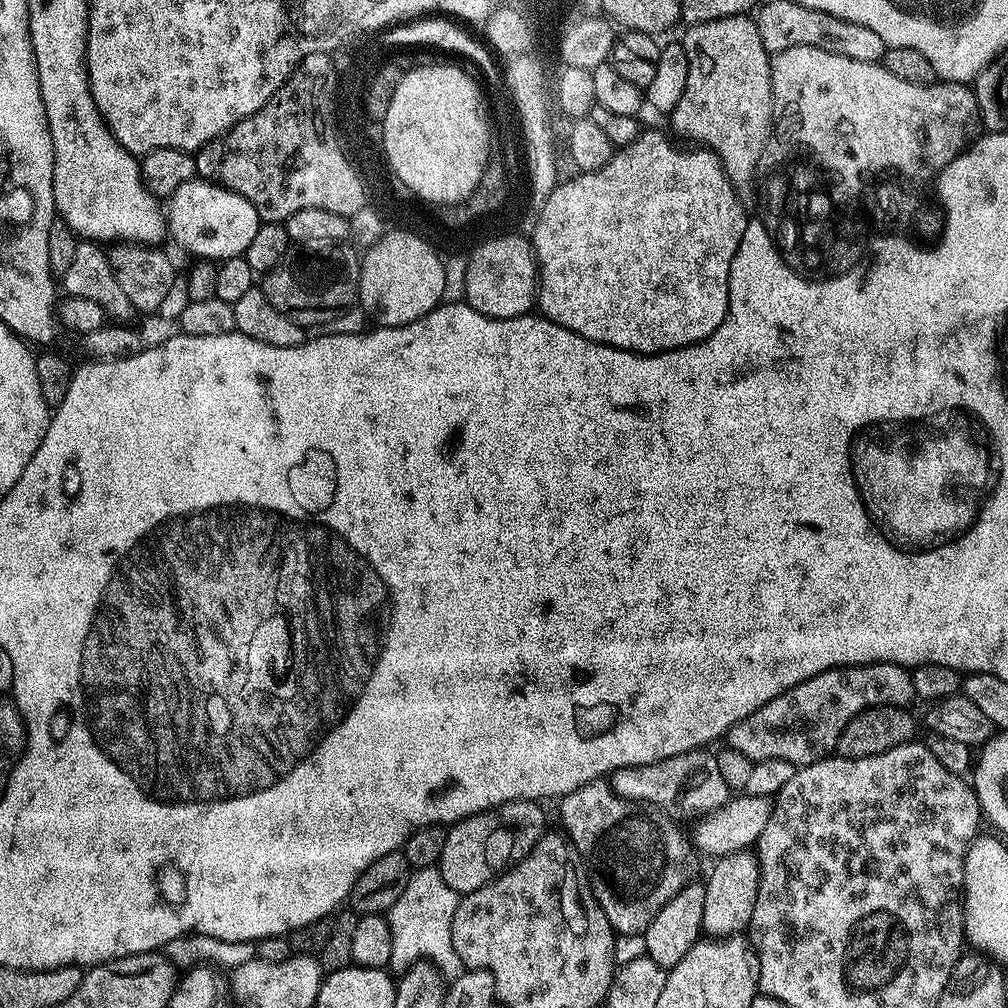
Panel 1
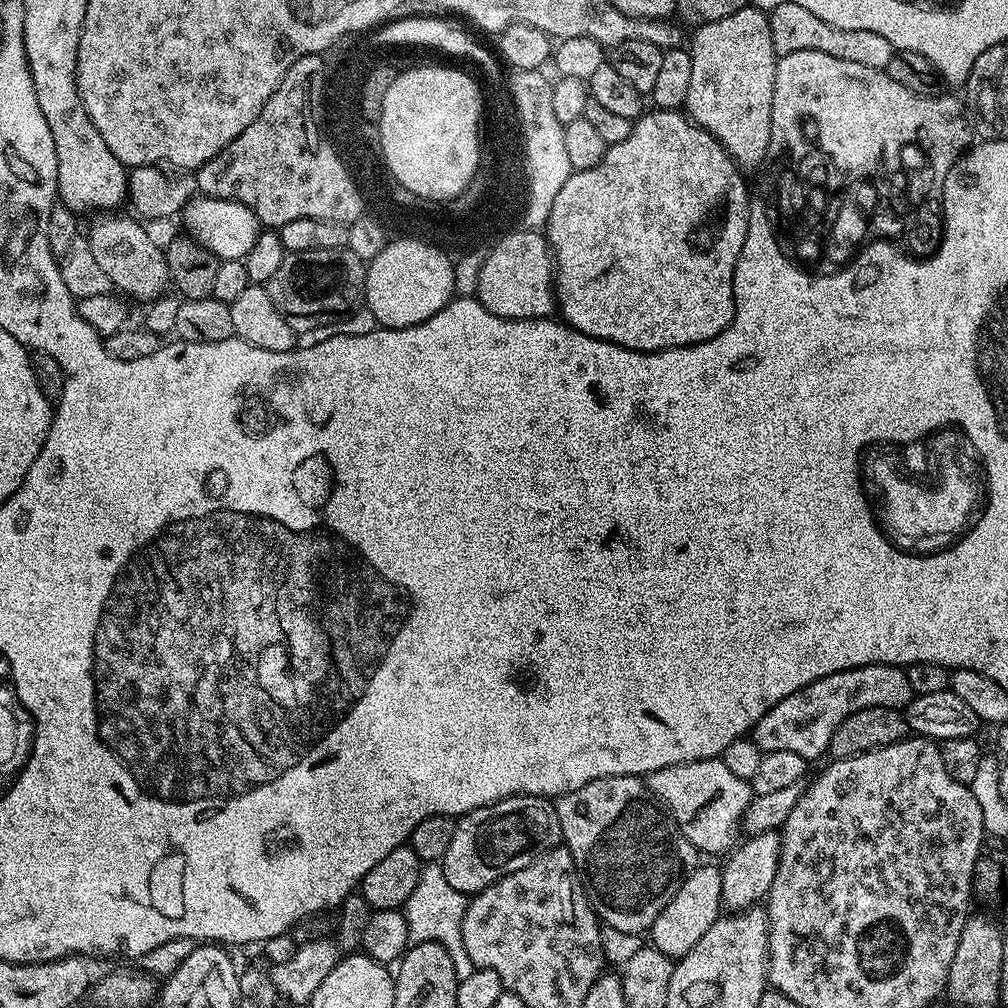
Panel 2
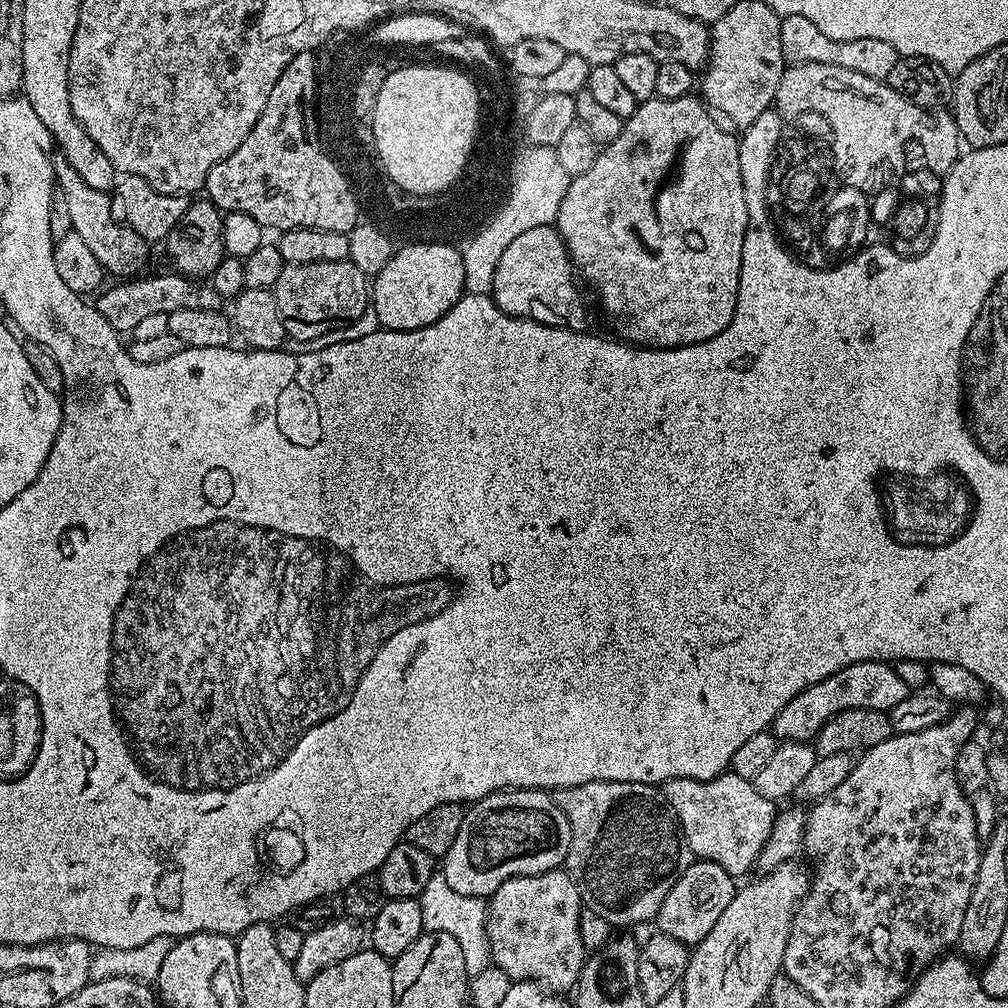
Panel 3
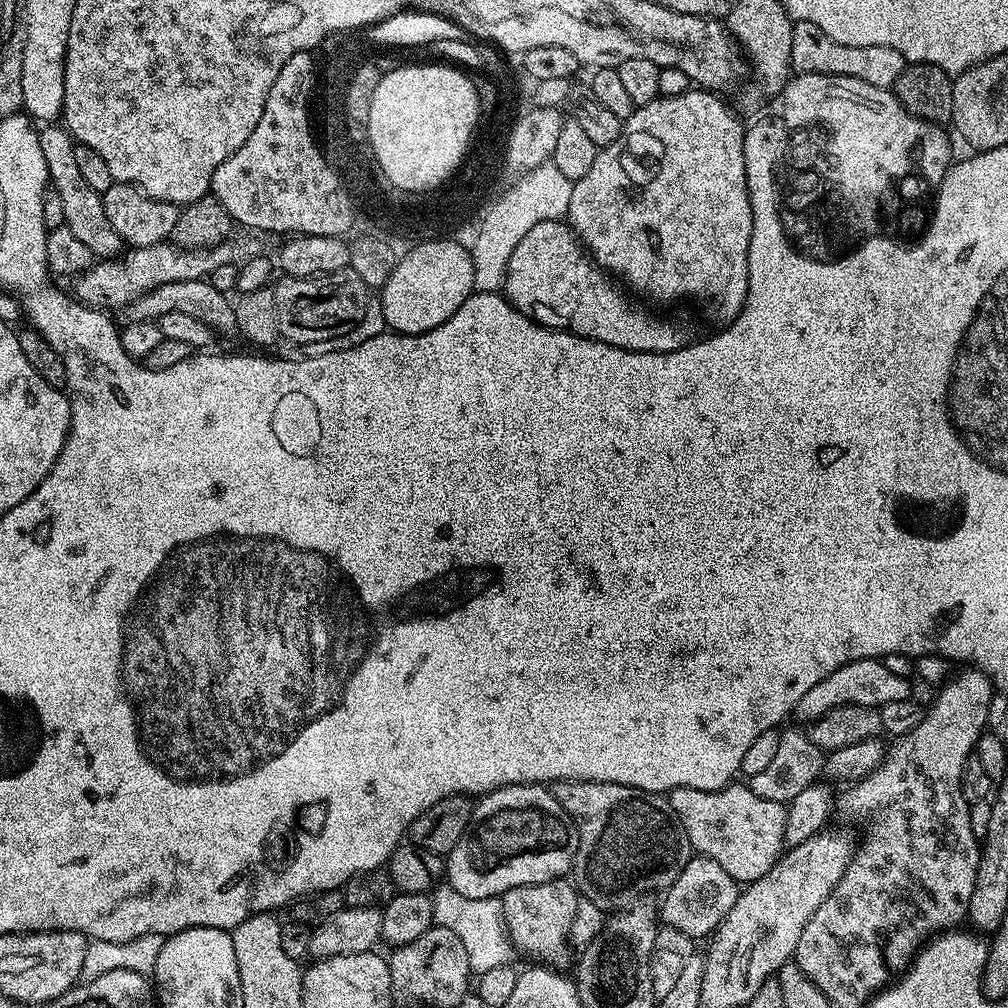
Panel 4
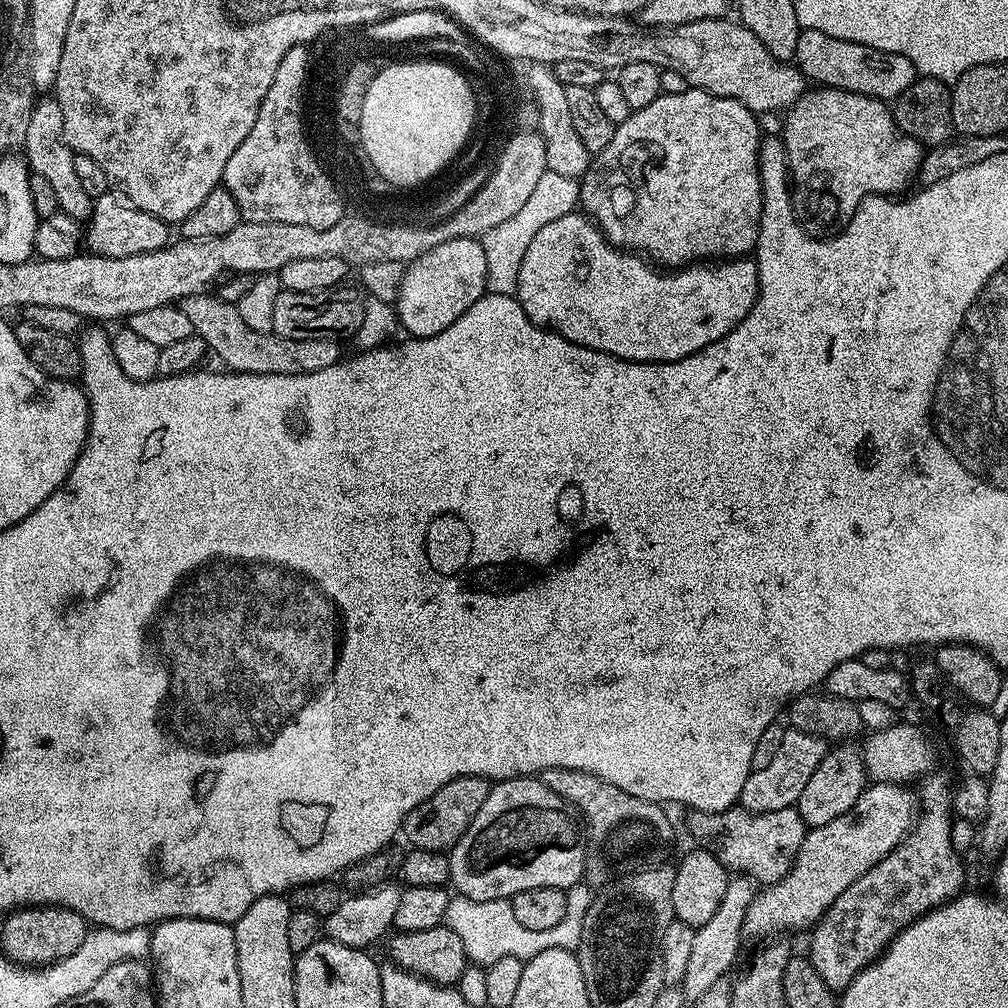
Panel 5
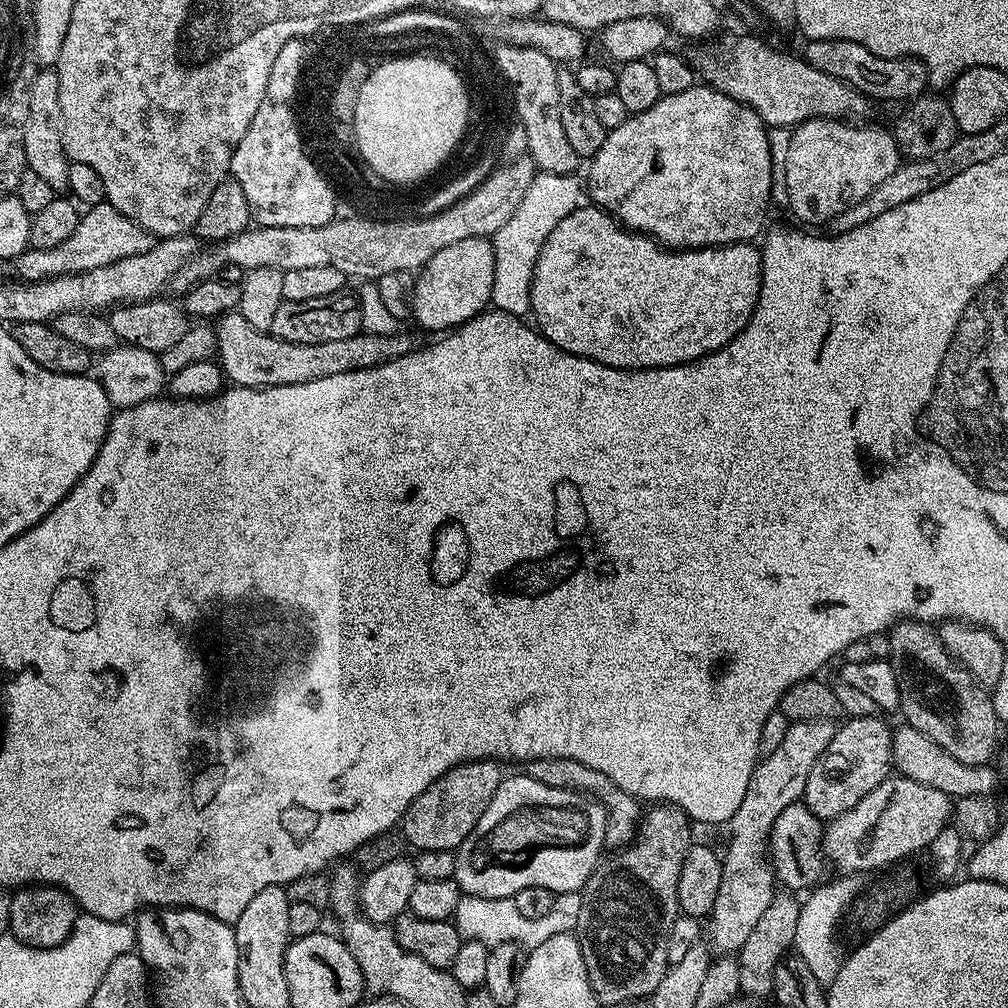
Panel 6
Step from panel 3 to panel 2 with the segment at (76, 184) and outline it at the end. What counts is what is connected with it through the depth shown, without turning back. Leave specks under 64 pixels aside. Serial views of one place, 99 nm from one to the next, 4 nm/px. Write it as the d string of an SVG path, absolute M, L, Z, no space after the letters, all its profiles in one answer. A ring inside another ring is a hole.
M108 210L103 214L91 217L92 225L86 231L86 239L94 258L101 270L106 270L106 278L110 278L113 289L125 297L133 296L136 300L151 302L165 295L170 288L168 263L164 257L164 248L156 245L156 240L143 228L135 215L119 216L116 210Z

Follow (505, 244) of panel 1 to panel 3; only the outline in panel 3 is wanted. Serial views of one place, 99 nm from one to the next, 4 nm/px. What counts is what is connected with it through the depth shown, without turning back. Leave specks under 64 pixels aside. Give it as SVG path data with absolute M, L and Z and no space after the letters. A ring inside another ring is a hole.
M551 224L534 226L534 230L526 230L526 234L518 234L510 246L502 252L502 259L498 262L498 270L494 270L494 286L490 293L492 301L511 316L521 316L523 320L533 320L551 328L569 328L575 332L585 331L588 325L588 304L576 285L578 273L572 259L568 257L568 247L564 239Z

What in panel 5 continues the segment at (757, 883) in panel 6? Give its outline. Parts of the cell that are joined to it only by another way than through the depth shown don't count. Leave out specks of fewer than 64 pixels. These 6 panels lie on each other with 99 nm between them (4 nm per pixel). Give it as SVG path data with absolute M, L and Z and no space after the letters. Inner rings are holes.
M786 730L782 734L782 743L767 766L755 769L746 778L746 786L742 786L739 807L747 812L773 812L795 805L802 794L806 782L810 782L810 774L818 770L818 762L830 751L829 741L823 736L806 734L795 730ZM743 874L733 875L728 881L714 914L710 914L710 922L696 929L690 962L686 966L686 974L682 981L685 1001L691 1002L698 999L699 995L708 990L714 982L729 975L727 972L731 970L732 963L736 960L736 954L740 950L740 940L742 941L744 936L746 910L756 897L756 893L757 889L749 877Z

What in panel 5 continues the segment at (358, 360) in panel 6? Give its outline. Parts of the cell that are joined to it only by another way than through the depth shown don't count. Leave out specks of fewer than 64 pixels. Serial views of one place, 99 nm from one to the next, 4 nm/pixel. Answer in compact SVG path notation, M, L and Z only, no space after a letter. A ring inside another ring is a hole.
M207 291L195 292L193 296L179 301L179 308L186 318L190 318L192 330L200 336L207 351L221 360L225 369L246 374L310 374L318 370L326 370L326 366L334 366L342 359L340 344L326 338L306 338L295 340L285 336L277 336L275 332L259 332L250 330L246 322L242 322L242 314L238 314L235 304L227 304L219 295L208 296Z

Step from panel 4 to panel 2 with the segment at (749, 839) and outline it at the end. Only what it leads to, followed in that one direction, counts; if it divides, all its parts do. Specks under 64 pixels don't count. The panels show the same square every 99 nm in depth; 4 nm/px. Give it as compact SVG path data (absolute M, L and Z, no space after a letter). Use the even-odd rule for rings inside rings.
M723 758L666 766L649 772L646 783L649 792L675 816L682 834L686 834L697 853L709 852L712 856L723 857L736 847L738 837L732 831L741 827L754 793L751 783L733 774Z

